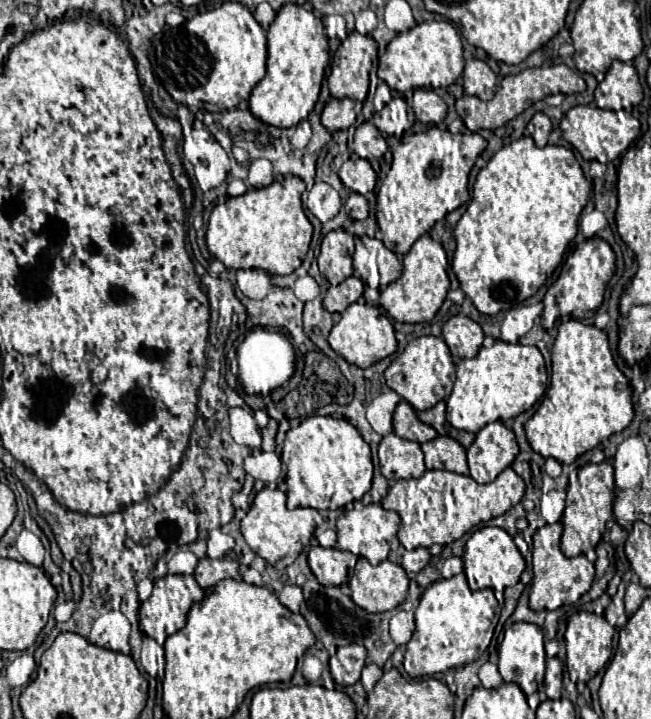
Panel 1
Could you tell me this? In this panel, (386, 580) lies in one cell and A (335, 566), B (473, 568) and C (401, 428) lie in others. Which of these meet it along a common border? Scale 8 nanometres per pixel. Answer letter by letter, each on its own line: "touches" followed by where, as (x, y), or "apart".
A: touches (353, 570)
B: apart
C: apart

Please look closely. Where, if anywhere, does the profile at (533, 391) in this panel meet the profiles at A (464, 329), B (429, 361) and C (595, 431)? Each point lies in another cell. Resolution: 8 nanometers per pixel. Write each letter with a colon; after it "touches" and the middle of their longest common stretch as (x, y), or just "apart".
A: touches (470, 357)
B: touches (454, 381)
C: touches (544, 393)

